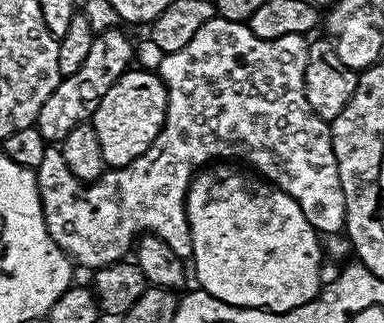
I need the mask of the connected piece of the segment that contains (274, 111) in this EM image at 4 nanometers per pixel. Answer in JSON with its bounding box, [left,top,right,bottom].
[36,16,346,271]

